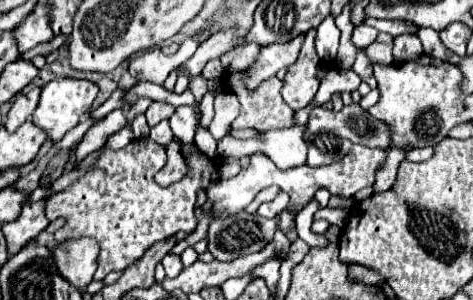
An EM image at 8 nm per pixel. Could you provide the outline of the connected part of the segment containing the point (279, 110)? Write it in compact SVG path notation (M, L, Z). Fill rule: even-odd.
M228 72L226 78L224 78L224 90L226 92L232 92L238 96L240 104L242 104L242 110L240 110L240 116L232 122L232 128L234 130L242 130L242 128L256 128L256 130L274 130L274 128L290 128L294 126L294 110L288 108L288 104L282 100L280 96L280 90L282 90L282 80L278 80L276 76L274 78L268 78L264 80L256 90L248 90L244 86L244 82L248 80L248 72Z

